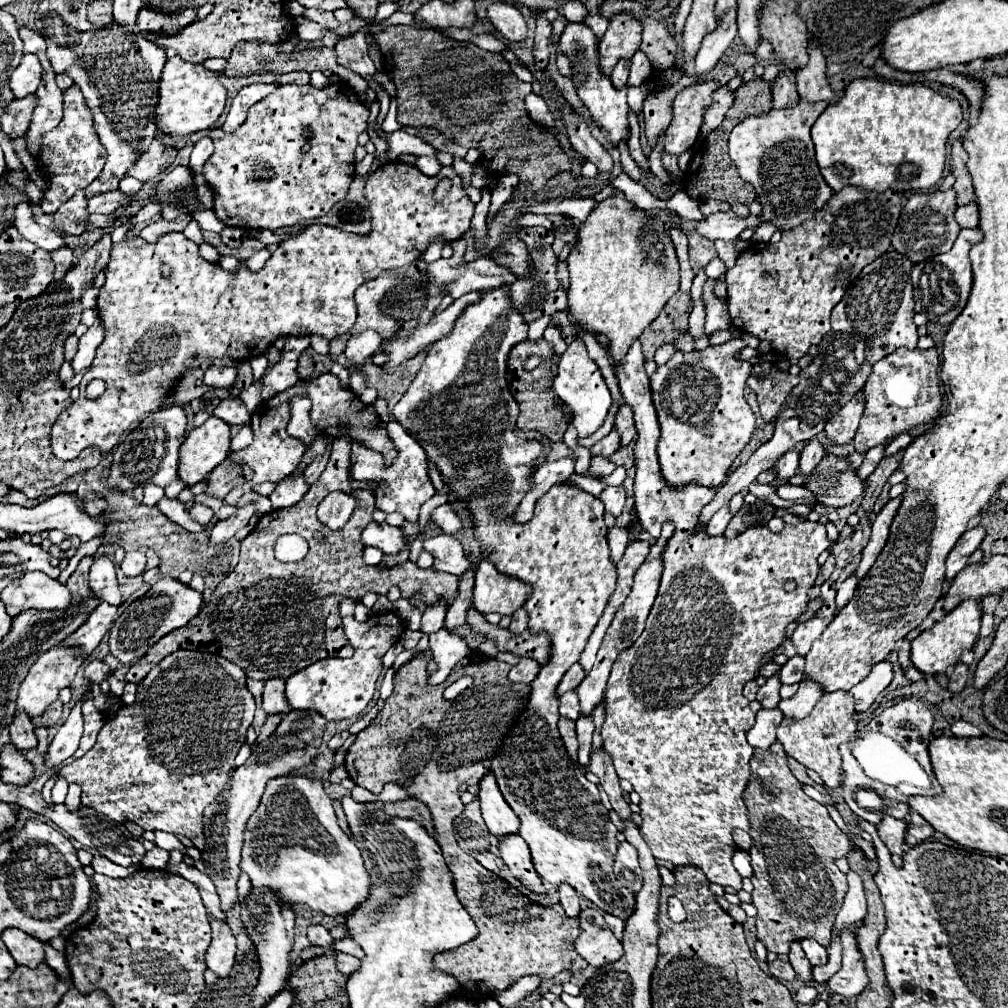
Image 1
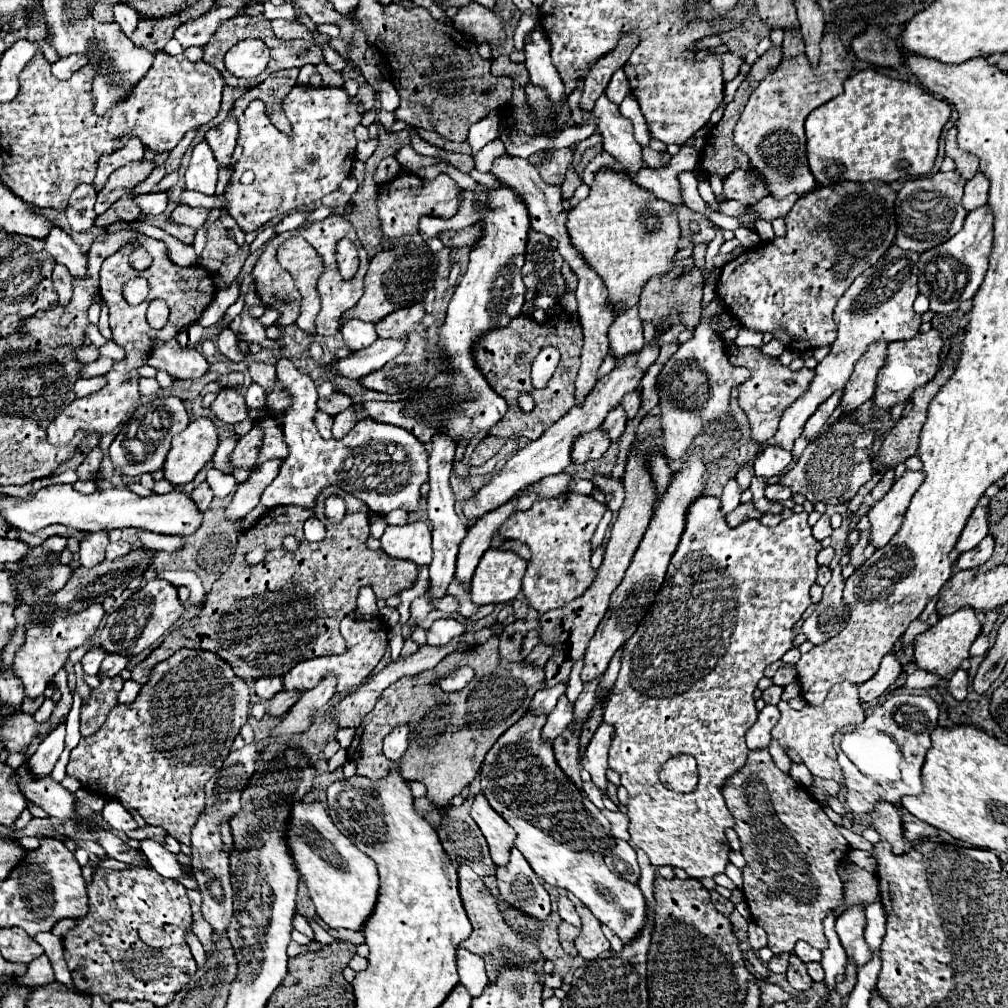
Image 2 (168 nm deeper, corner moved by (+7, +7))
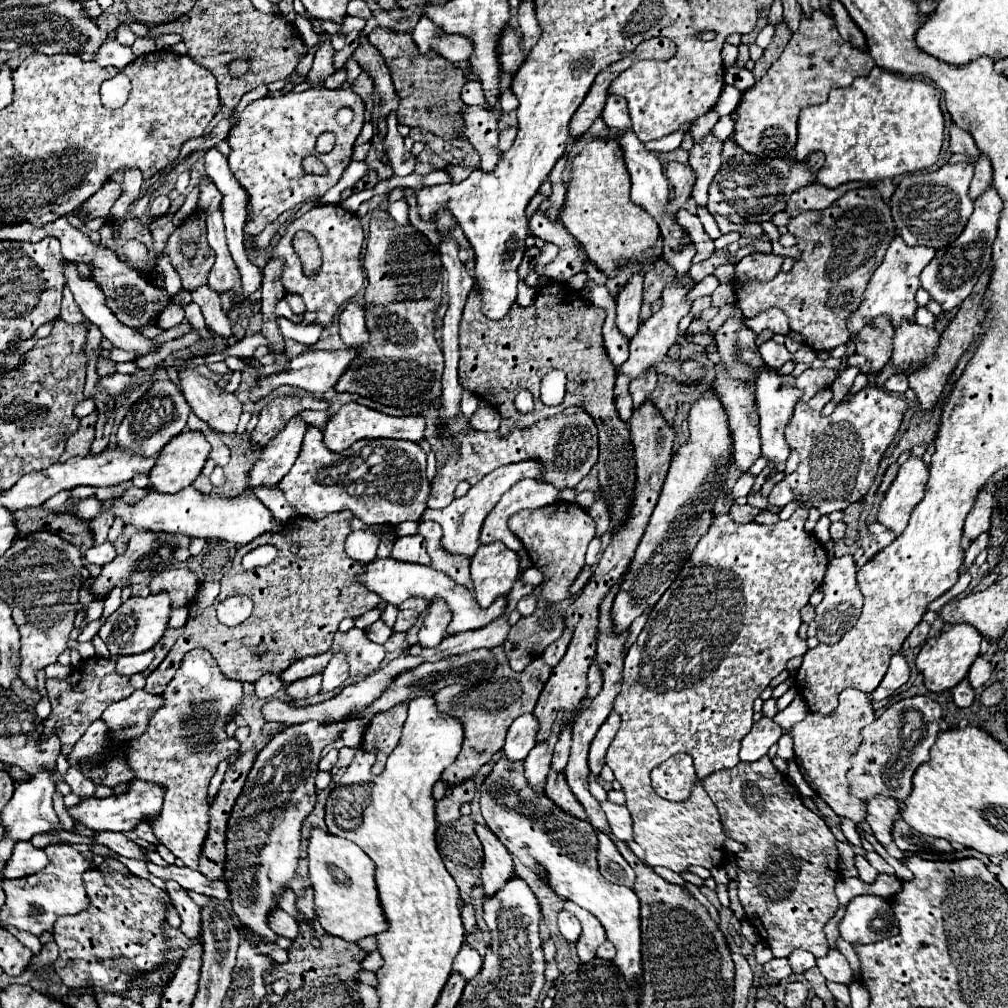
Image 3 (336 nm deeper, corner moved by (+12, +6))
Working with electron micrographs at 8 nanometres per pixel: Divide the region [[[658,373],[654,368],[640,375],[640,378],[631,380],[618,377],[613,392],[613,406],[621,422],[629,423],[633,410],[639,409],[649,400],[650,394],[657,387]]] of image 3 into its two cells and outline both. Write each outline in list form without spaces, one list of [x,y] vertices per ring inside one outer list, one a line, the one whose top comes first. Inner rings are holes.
[[[654,368],[640,375],[640,378],[631,380],[629,392],[633,403],[633,410],[639,409],[642,404],[649,400],[650,394],[657,387],[658,373]]]
[[[618,377],[615,381],[613,392],[613,406],[615,406],[617,415],[619,415],[623,423],[629,423],[633,414],[633,403],[629,392],[629,383],[631,383],[631,379]]]

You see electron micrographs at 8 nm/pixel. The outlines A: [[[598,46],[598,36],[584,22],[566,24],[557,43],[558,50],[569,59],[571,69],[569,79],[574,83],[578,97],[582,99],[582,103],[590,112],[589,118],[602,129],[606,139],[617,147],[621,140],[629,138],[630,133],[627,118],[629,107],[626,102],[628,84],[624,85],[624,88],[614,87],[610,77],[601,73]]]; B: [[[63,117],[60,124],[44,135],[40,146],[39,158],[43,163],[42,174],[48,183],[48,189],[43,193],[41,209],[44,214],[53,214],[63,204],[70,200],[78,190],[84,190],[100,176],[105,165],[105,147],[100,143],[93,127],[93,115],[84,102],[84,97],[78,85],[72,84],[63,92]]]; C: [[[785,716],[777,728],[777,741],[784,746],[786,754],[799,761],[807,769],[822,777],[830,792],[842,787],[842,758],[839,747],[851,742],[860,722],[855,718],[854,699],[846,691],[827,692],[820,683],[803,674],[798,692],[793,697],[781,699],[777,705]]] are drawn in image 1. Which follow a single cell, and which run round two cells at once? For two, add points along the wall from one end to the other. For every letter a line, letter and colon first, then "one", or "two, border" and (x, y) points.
A: one
B: one
C: two, border (827, 692), (817, 701), (807, 715), (796, 719), (785, 718)

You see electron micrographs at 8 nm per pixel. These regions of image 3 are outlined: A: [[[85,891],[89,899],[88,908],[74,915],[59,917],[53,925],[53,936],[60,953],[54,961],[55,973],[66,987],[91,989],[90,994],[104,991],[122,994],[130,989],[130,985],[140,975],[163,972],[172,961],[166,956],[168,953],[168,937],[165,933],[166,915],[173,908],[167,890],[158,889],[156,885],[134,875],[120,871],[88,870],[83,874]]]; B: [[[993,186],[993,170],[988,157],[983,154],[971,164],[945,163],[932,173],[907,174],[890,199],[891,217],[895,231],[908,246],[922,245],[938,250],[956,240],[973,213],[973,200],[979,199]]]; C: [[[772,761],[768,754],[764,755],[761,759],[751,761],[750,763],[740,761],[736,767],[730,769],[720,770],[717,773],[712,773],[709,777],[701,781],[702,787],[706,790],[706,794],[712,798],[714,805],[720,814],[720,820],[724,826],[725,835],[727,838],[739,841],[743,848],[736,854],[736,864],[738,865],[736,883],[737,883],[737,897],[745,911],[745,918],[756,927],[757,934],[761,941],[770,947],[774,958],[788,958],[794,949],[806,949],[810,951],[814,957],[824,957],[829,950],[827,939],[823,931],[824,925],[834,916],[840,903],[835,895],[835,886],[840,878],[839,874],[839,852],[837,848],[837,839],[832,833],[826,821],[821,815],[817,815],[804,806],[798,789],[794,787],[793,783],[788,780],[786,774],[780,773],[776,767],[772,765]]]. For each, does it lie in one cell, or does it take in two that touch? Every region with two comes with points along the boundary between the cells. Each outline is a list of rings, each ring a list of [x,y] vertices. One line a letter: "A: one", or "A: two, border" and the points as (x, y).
A: one
B: two, border (973, 164), (972, 177), (967, 192), (973, 199)
C: one

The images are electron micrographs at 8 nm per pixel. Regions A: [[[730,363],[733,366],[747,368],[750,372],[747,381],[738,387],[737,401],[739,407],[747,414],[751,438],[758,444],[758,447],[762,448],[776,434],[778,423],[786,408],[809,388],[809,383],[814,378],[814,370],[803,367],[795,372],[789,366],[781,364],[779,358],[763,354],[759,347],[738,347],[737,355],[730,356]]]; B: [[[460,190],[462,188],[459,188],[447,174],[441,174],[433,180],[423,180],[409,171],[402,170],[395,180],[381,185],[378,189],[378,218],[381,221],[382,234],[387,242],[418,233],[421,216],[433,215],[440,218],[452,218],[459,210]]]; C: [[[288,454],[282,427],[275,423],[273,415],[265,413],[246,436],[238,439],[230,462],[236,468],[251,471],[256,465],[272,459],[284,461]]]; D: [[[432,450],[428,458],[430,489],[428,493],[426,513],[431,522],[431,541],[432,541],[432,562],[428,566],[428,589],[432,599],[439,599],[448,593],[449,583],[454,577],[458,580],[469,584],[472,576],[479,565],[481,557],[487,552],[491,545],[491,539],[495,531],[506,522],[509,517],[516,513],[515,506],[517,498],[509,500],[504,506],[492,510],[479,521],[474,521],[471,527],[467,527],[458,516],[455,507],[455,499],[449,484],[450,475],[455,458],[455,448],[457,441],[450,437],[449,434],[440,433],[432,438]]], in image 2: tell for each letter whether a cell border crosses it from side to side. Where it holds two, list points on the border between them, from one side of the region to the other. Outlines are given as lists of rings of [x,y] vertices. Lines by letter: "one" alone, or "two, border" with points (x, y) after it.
A: one
B: one
C: two, border (256, 425), (260, 427), (263, 434), (261, 436), (261, 446), (257, 454), (257, 464)
D: two, border (468, 527), (466, 534), (458, 545), (455, 576)

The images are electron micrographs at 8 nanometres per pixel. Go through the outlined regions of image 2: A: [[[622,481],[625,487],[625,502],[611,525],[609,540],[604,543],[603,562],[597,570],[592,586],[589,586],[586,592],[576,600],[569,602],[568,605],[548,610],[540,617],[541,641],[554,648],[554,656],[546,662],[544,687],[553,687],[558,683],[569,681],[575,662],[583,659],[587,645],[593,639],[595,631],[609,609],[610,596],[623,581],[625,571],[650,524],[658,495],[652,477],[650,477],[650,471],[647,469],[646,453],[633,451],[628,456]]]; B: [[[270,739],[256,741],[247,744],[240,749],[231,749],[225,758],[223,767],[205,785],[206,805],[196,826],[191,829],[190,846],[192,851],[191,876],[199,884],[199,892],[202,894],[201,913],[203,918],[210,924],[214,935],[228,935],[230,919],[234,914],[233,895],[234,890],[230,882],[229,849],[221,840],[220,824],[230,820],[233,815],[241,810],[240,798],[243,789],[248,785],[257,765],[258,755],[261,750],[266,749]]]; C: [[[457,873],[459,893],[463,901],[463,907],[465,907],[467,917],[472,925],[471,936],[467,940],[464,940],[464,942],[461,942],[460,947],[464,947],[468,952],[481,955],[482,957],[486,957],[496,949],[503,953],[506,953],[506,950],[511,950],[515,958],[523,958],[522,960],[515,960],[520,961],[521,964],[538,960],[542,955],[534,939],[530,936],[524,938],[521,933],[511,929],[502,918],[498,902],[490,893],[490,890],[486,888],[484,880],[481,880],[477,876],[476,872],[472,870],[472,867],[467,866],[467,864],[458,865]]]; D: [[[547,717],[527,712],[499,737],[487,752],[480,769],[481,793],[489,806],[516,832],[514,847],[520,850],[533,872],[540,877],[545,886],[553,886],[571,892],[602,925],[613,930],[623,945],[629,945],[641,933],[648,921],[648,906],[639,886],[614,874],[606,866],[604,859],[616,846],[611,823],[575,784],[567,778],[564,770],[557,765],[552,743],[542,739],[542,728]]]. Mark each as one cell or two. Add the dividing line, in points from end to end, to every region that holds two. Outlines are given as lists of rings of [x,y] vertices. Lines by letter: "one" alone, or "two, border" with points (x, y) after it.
A: one
B: one
C: one
D: one

